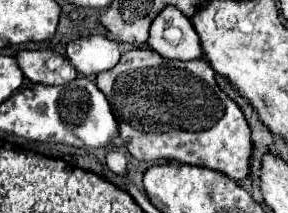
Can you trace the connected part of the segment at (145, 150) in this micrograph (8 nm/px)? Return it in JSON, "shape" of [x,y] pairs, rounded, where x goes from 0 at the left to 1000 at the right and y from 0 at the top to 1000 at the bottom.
{"shape":[[[458,225],[424,254],[417,291],[382,338],[347,338],[333,357],[333,404],[368,441],[410,573],[410,638],[438,667],[444,714],[472,751],[576,751],[722,779],[771,798],[806,845],[847,845],[868,817],[868,601],[826,488],[792,460],[750,394],[743,329],[715,282],[576,282],[514,225]]]}

